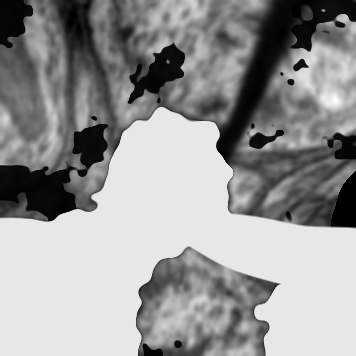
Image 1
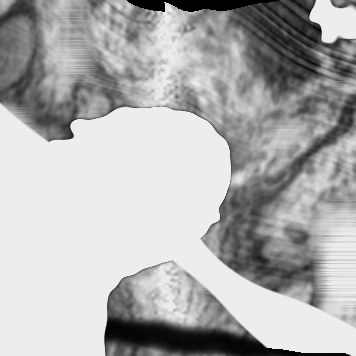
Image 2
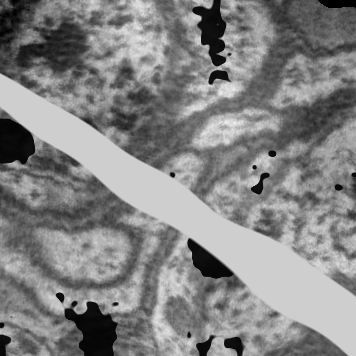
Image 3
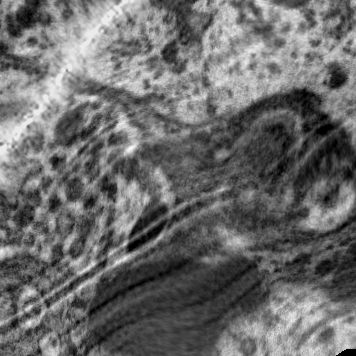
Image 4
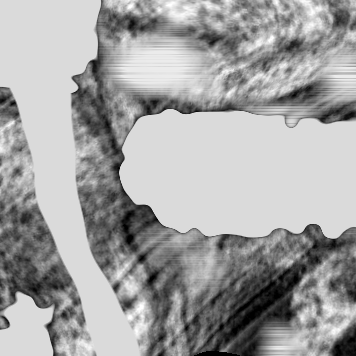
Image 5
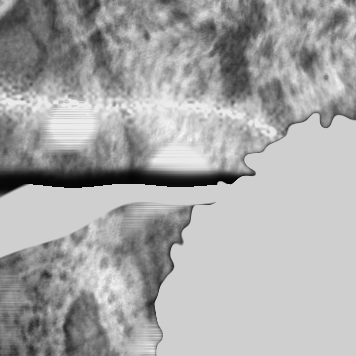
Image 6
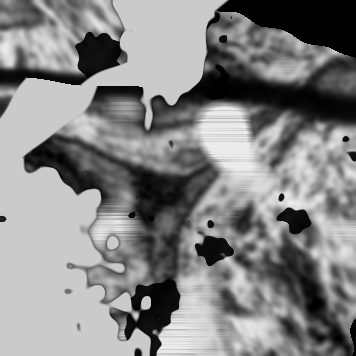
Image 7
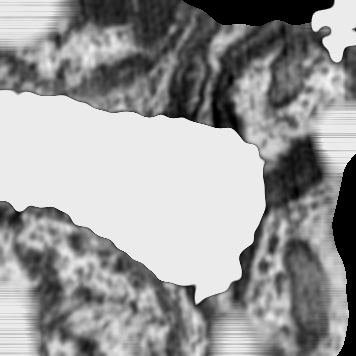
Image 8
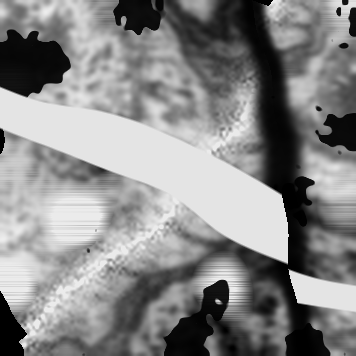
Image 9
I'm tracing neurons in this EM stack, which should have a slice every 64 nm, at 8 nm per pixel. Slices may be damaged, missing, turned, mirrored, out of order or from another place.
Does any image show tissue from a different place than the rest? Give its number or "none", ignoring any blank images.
4

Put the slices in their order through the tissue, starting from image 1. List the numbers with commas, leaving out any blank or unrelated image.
1, 8, 6, 7, 5, 9, 3, 2

